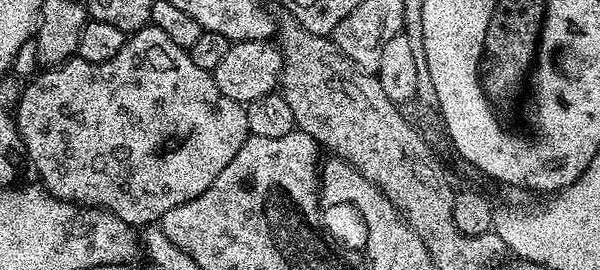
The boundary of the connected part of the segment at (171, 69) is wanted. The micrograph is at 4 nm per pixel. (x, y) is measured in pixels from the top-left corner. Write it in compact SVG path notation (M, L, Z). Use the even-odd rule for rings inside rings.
M151 25L131 33L124 48L120 48L120 52L112 56L112 60L89 62L75 56L70 61L63 62L61 66L43 69L37 77L25 83L16 111L16 125L18 134L22 137L25 157L34 165L35 172L42 177L41 185L47 194L59 198L63 204L77 204L82 208L103 206L108 213L115 214L113 217L117 221L124 222L131 228L145 228L157 223L164 216L164 212L168 212L168 208L176 208L176 204L184 204L203 194L216 180L216 176L224 172L225 166L232 161L232 156L240 152L247 138L251 137L245 105L236 100L228 100L228 96L224 96L224 92L216 88L216 80L211 71L199 68L193 62L189 50L172 44L172 39L165 32L160 32L160 28Z

